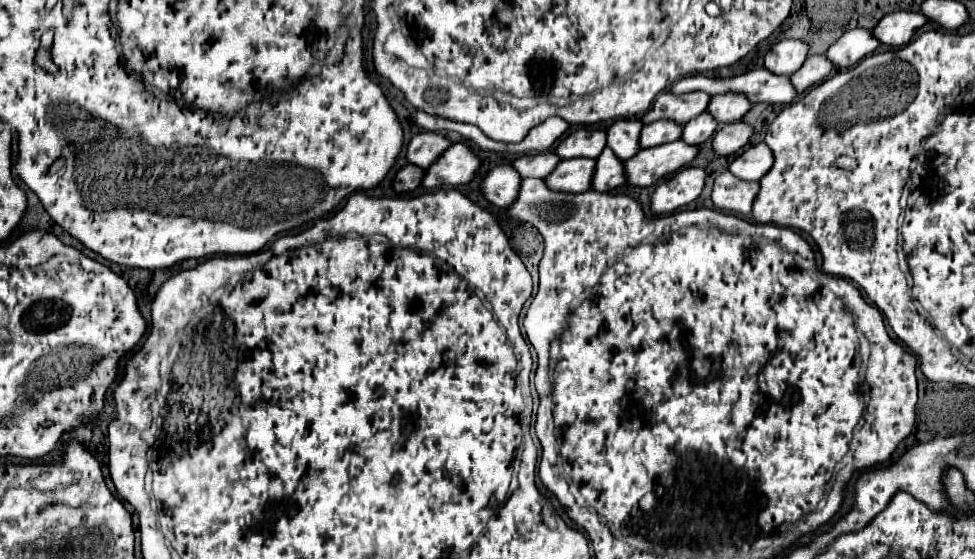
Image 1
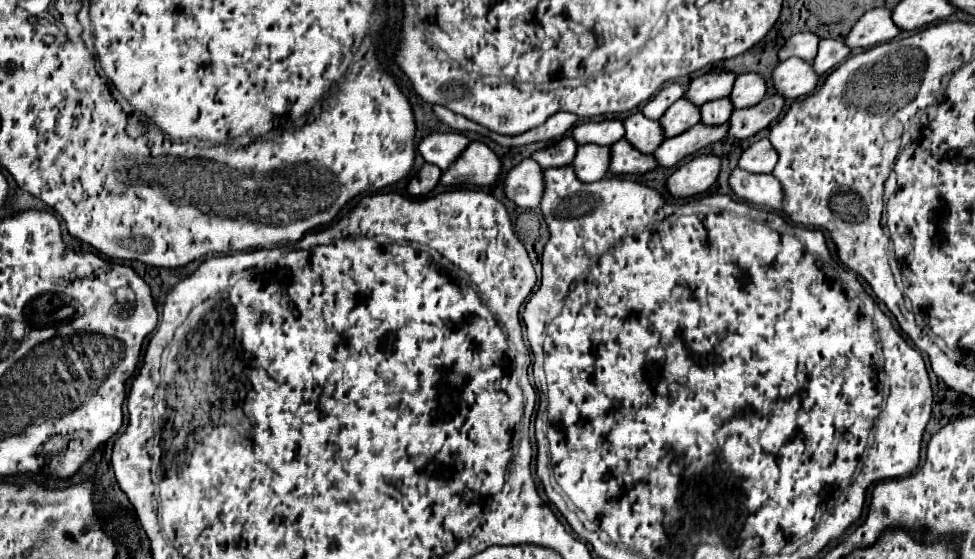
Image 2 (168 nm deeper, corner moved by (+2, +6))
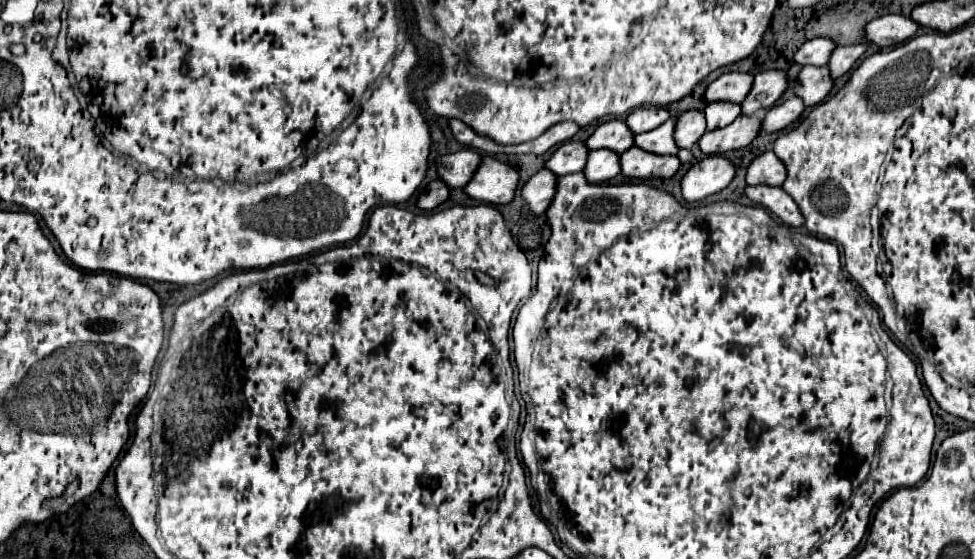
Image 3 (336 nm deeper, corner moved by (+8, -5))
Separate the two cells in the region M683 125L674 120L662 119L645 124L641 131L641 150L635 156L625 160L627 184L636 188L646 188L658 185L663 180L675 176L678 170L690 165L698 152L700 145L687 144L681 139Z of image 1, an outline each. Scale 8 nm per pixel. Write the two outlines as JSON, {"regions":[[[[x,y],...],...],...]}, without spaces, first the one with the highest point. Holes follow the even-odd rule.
{"regions":[[[[662,119],[645,124],[641,131],[641,149],[652,148],[681,139],[683,125],[674,120]]],[[[679,139],[652,148],[643,148],[625,160],[627,184],[636,188],[658,185],[675,176],[678,170],[690,165],[700,152],[700,145],[687,144]]]]}

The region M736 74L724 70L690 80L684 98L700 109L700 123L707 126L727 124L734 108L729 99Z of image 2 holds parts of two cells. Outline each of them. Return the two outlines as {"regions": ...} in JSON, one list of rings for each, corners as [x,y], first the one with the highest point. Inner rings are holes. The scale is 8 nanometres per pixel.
{"regions":[[[[720,70],[692,78],[683,97],[693,102],[696,107],[702,107],[708,101],[729,97],[736,76],[729,71]]],[[[729,97],[708,101],[702,107],[699,107],[699,109],[701,116],[700,123],[707,126],[727,124],[730,121],[730,115],[735,110]]]]}

